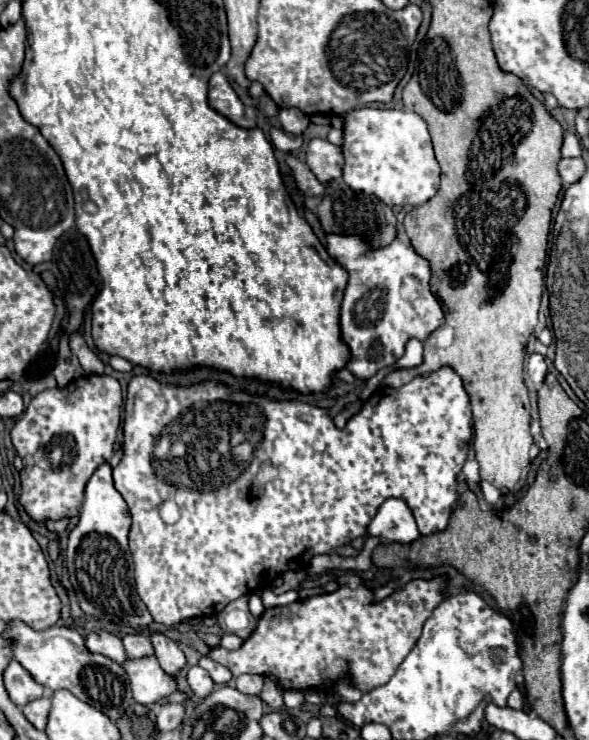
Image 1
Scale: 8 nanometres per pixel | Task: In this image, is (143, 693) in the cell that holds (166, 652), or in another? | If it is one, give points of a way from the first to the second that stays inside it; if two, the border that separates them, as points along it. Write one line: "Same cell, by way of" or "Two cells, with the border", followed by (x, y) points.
Two cells, with the border (154, 654), (158, 658), (160, 667), (162, 667), (162, 669), (164, 669), (164, 671), (166, 671), (168, 675), (171, 675), (172, 677), (176, 678)

